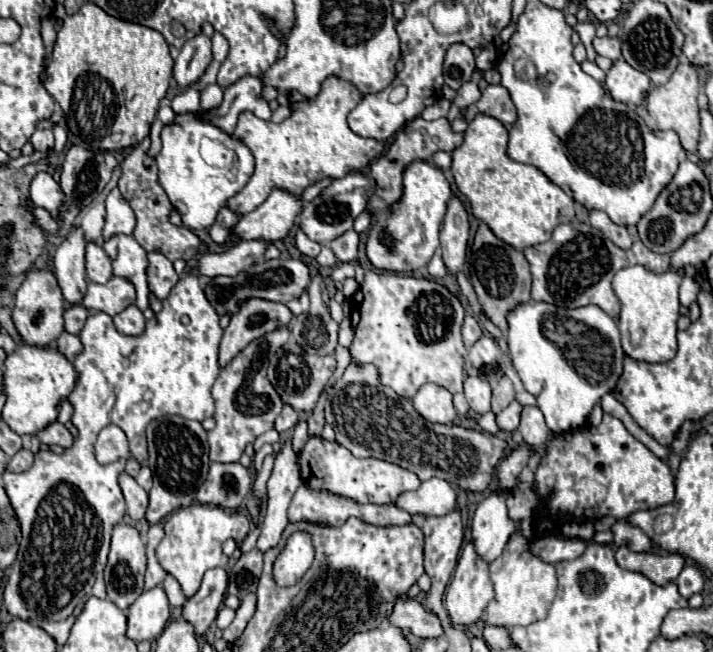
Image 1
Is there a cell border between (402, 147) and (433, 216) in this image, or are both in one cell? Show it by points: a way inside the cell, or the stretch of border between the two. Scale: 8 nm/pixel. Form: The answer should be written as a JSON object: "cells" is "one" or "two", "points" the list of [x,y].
{"cells":"two","points":[[375,217],[379,216],[379,214],[389,215],[392,213],[392,207],[401,201],[403,197],[403,174],[407,166],[415,160],[429,159]]}

